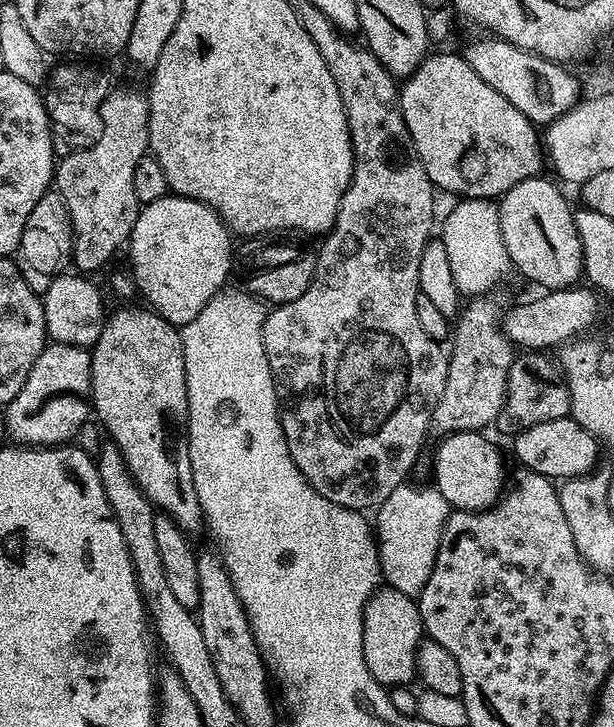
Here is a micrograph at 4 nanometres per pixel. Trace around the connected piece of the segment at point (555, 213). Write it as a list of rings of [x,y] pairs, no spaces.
[[[531,176],[499,197],[502,242],[513,269],[517,273],[520,271],[530,283],[537,284],[540,290],[570,288],[579,281],[576,279],[581,279],[584,270],[574,208],[550,181],[544,179]]]

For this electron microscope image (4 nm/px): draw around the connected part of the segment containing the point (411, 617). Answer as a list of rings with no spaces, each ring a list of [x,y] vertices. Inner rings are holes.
[[[381,586],[372,593],[364,607],[362,654],[366,658],[370,674],[374,674],[378,683],[389,689],[411,685],[411,680],[415,681],[418,676],[416,655],[425,636],[420,605],[413,597],[387,586]]]

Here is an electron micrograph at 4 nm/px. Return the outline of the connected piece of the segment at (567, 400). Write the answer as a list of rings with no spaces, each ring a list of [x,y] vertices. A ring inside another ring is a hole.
[[[528,350],[520,355],[513,359],[508,375],[508,398],[502,413],[503,423],[508,423],[512,430],[519,430],[538,426],[538,422],[569,419],[572,399],[559,363],[540,350]]]

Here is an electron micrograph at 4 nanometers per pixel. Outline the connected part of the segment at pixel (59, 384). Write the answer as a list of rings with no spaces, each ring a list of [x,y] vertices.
[[[49,343],[42,350],[38,362],[26,378],[26,386],[3,409],[4,420],[8,423],[8,432],[20,446],[64,446],[80,432],[80,427],[90,420],[90,401],[92,398],[92,353],[89,349],[69,344]]]

